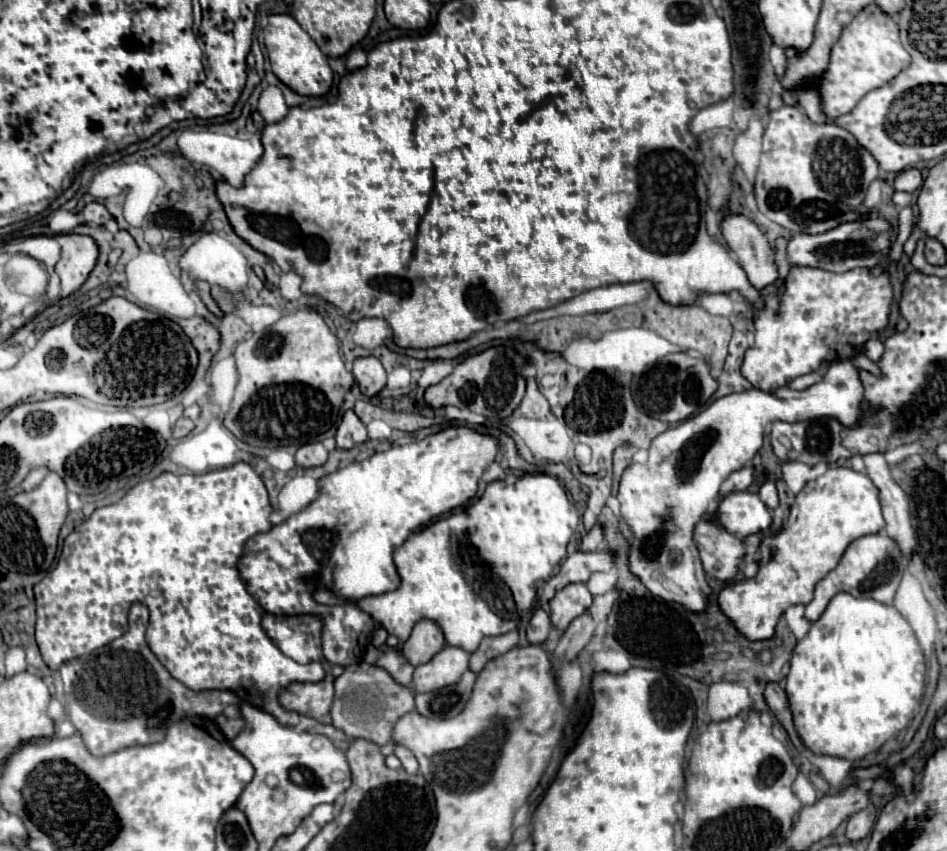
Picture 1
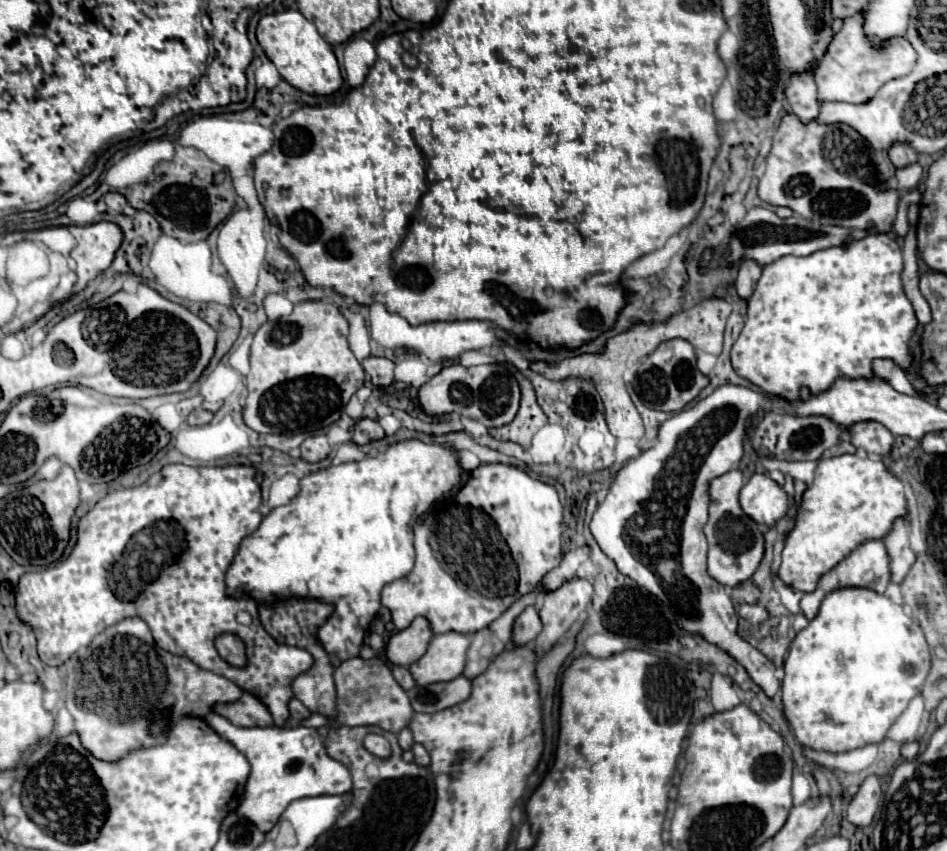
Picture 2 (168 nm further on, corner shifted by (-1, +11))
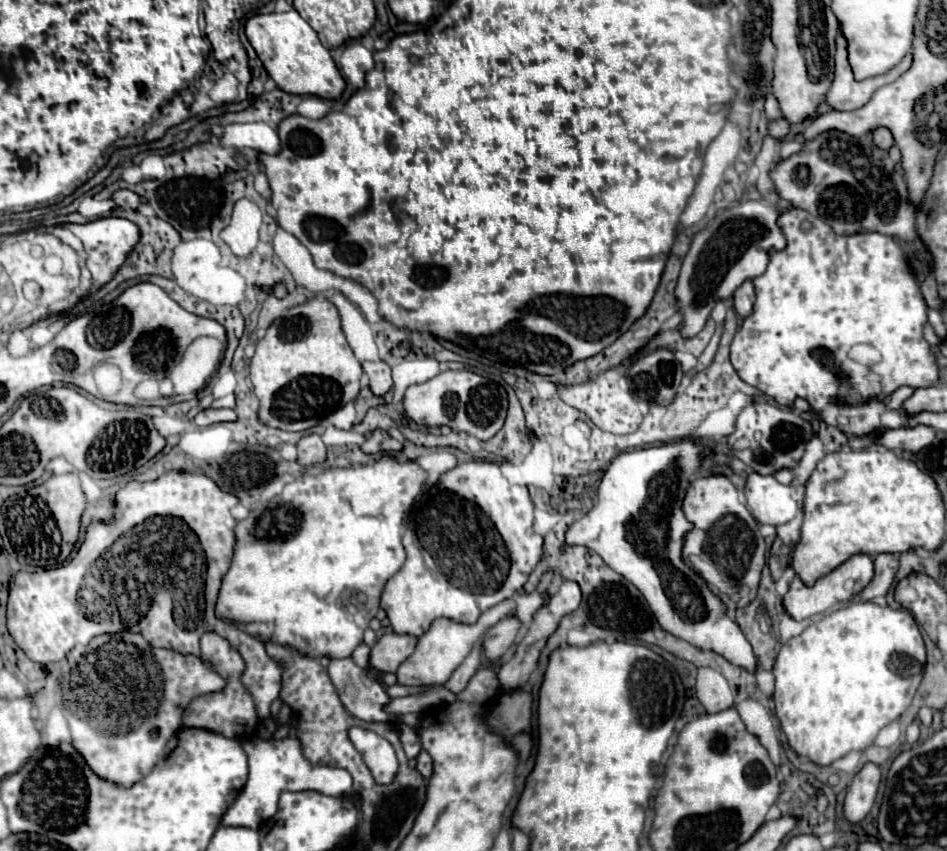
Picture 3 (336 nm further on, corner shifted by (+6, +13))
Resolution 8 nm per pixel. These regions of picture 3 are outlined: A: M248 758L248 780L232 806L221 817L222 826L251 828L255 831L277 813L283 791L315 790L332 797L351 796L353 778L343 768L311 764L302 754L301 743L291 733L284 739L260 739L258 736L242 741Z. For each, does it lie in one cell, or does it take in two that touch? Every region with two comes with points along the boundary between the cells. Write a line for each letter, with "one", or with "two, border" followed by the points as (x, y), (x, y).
A: one

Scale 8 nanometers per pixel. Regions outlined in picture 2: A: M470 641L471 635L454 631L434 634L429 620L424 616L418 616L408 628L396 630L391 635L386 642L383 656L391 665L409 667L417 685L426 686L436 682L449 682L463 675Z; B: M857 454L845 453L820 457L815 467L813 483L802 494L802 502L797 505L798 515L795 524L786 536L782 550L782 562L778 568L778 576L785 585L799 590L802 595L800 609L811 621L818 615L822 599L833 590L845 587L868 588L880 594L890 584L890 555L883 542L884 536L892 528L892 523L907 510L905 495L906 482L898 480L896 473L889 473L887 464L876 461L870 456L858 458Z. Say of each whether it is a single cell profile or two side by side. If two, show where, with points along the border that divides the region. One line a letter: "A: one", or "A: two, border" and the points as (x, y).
A: two, border (434, 634), (423, 654), (409, 667)
B: two, border (882, 539), (872, 538), (860, 543), (827, 571), (811, 591), (803, 593)

